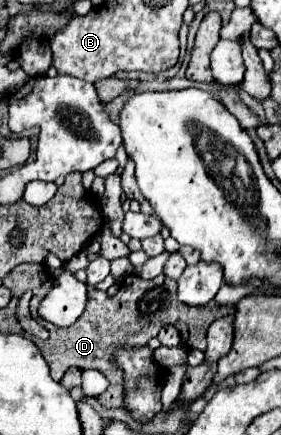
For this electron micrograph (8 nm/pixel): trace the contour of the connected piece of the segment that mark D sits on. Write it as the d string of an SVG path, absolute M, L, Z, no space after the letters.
M137 274L127 276L127 280L121 284L119 292L109 297L106 292L93 290L88 292L88 301L83 314L71 328L49 328L49 340L37 340L37 348L41 350L43 358L47 360L51 368L51 378L61 382L63 374L69 368L79 368L79 370L99 370L101 374L107 376L109 388L99 394L99 402L105 408L119 408L123 406L121 402L121 372L109 364L109 356L121 346L121 344L135 344L135 346L145 346L151 338L159 334L159 330L165 324L177 326L177 330L183 336L183 346L189 350L201 350L205 352L205 334L211 322L217 318L229 316L235 312L235 306L229 304L217 304L211 300L205 306L187 306L177 300L175 292L175 280L159 274L153 280L143 280Z

